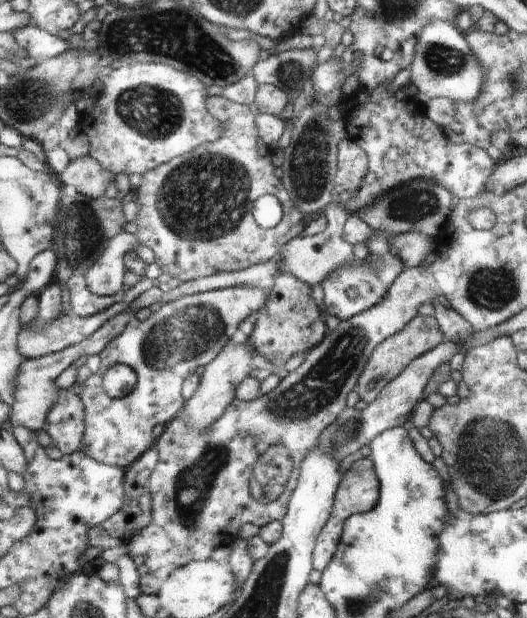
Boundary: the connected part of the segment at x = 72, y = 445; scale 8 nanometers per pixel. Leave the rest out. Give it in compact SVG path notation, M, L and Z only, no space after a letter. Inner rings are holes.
M72 388L59 389L57 403L49 411L43 429L61 453L70 454L79 449L85 433L85 411L80 397Z

